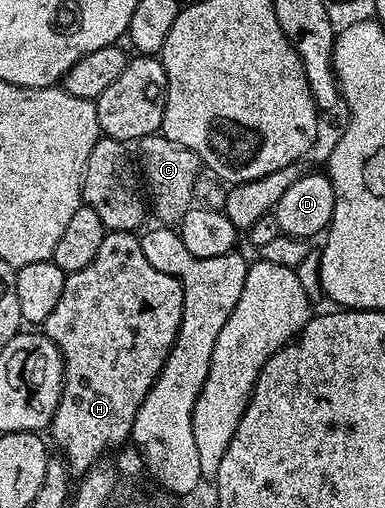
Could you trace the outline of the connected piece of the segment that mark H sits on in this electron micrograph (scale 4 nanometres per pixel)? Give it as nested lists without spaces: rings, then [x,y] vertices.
[[[107,231],[104,242],[100,242],[100,250],[96,250],[96,258],[84,266],[84,270],[76,270],[67,275],[64,282],[64,290],[60,293],[60,298],[56,301],[56,306],[52,314],[48,314],[44,325],[44,335],[52,341],[60,350],[62,361],[64,362],[64,382],[62,383],[62,397],[56,406],[56,414],[51,418],[48,425],[48,432],[54,435],[54,440],[58,443],[57,451],[61,453],[66,461],[66,467],[70,469],[75,477],[80,478],[87,470],[94,467],[103,459],[102,456],[109,448],[118,448],[122,443],[131,439],[133,422],[136,421],[137,411],[140,410],[141,403],[154,384],[154,380],[161,372],[165,364],[173,343],[176,342],[177,332],[180,330],[182,303],[184,294],[182,293],[182,284],[176,277],[170,277],[168,274],[162,274],[155,269],[144,258],[141,250],[139,237],[133,232],[112,232]]]

